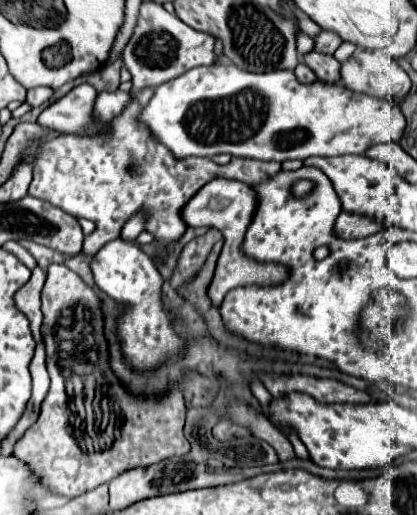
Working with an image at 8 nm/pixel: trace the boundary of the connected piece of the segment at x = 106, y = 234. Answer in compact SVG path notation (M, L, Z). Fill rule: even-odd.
M154 88L132 90L132 100L126 110L114 118L110 130L94 134L92 138L80 138L64 134L48 140L34 164L34 180L28 188L28 194L50 202L52 206L62 208L64 212L76 218L88 218L96 224L96 230L84 238L82 254L94 256L106 242L120 236L122 226L136 212L146 212L146 232L154 236L160 248L166 248L172 242L178 242L186 232L186 222L182 220L182 208L188 200L212 178L232 178L248 186L258 184L272 174L278 174L278 162L262 162L250 158L232 158L230 164L218 166L210 158L176 158L164 144L154 138L152 162L146 164L144 158L148 153L148 140L151 132L138 122L138 114L152 98ZM136 166L138 168L132 168Z

